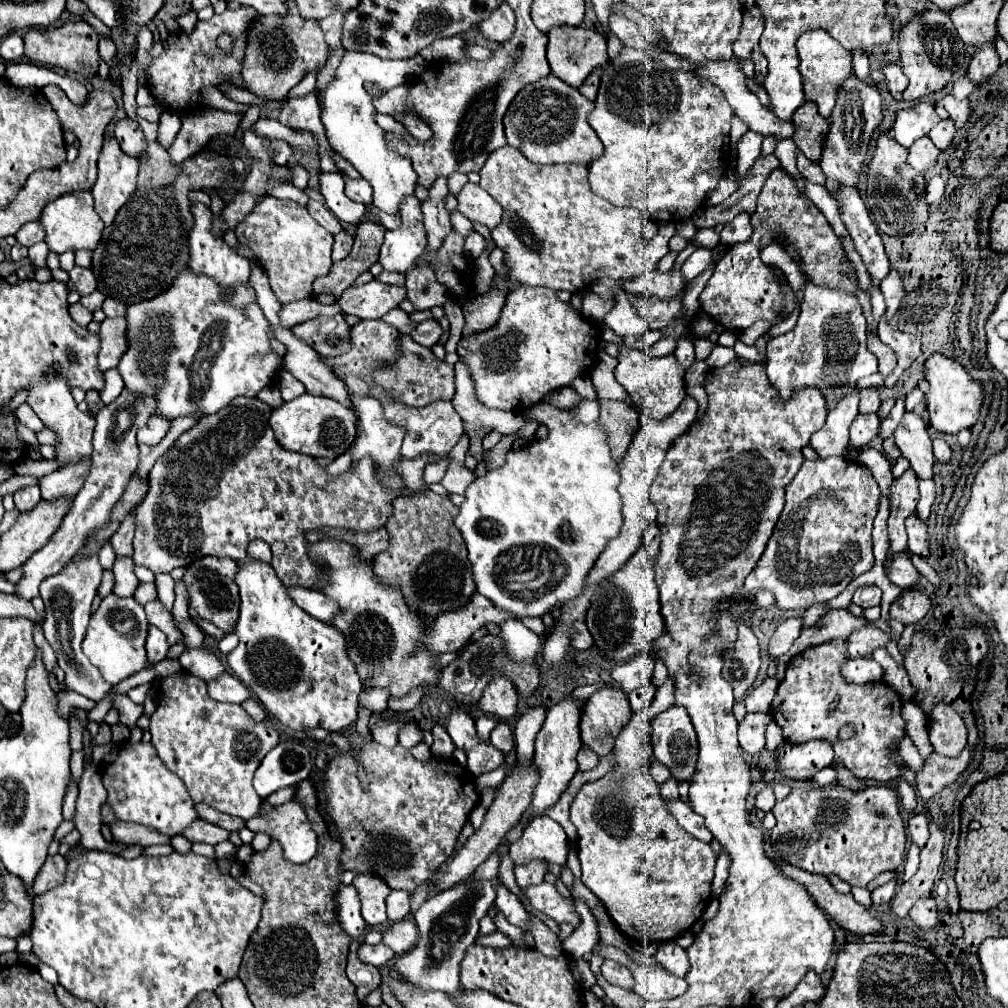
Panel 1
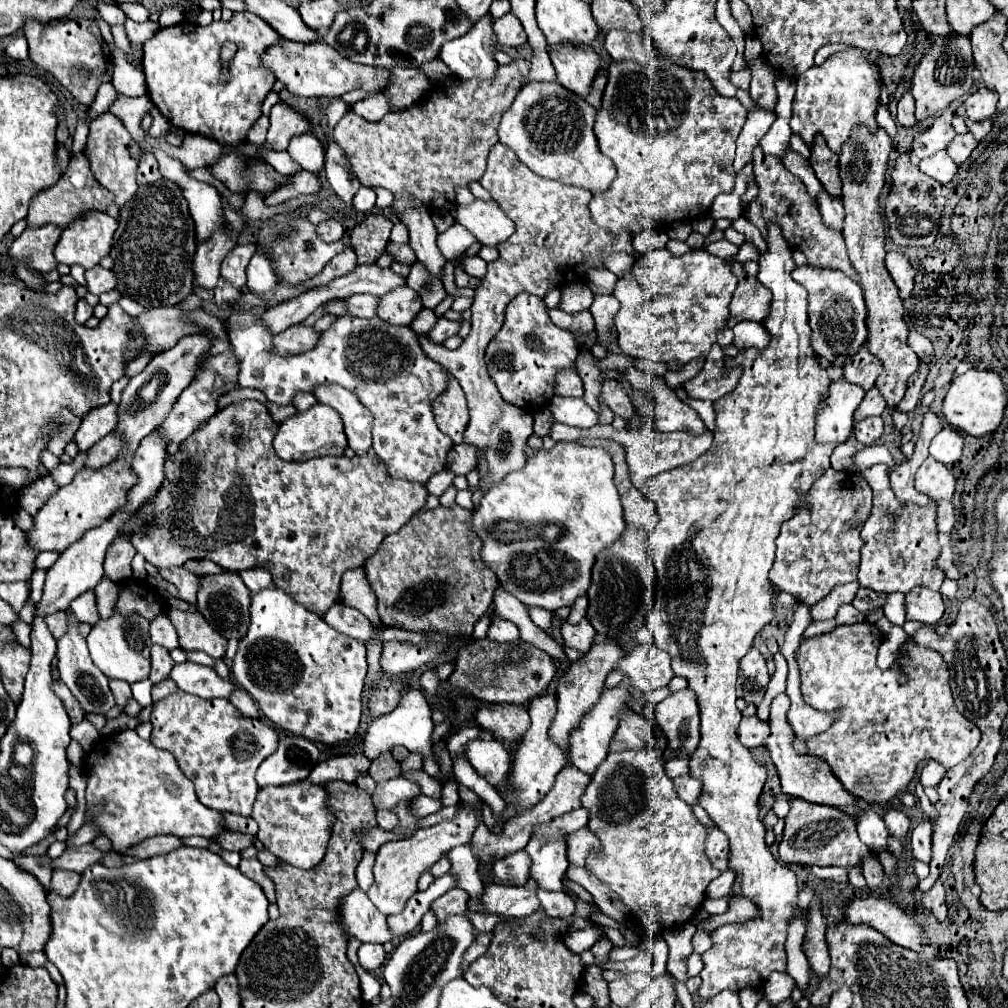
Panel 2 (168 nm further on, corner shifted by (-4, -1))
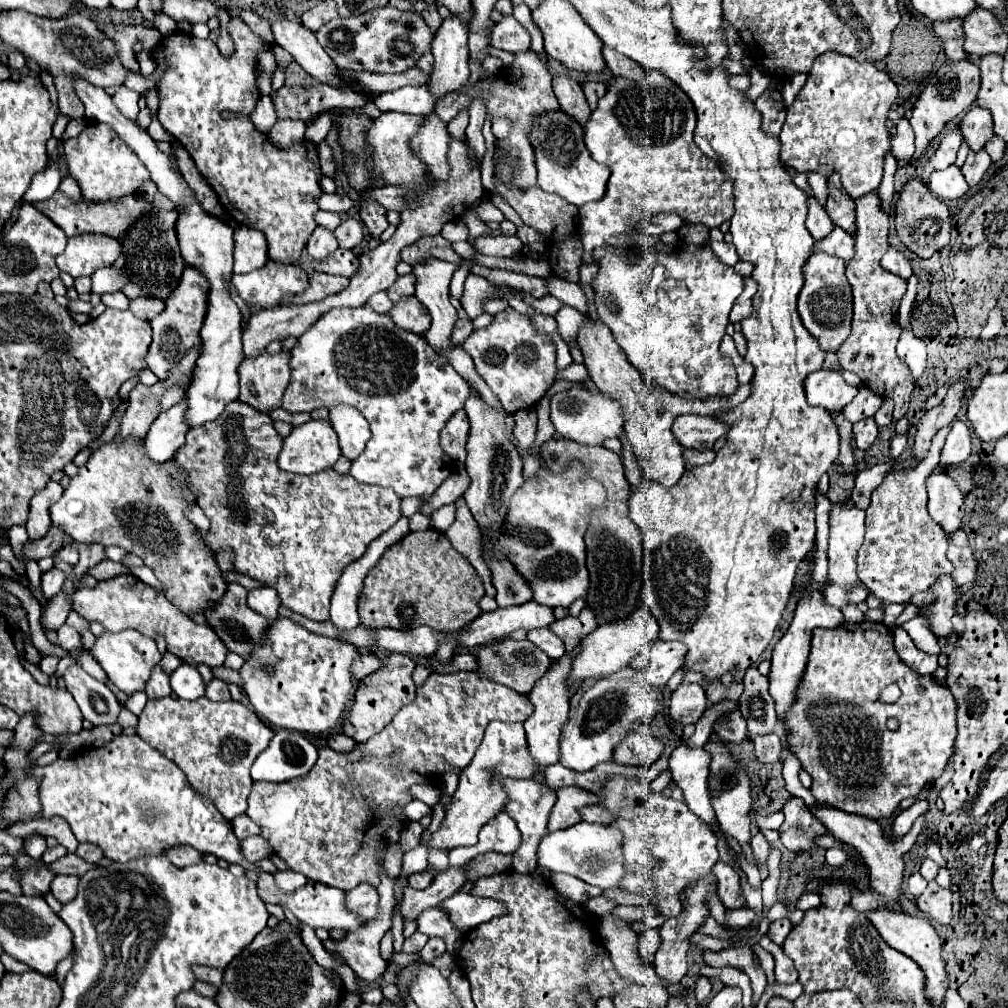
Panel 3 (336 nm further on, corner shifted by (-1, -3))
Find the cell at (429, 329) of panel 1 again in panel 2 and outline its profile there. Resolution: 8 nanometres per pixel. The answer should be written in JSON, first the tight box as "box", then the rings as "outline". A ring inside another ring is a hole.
{"box":[429,317,461,343],"outline":[[[441,317],[441,319],[437,321],[437,325],[429,331],[429,339],[431,339],[433,343],[443,343],[445,339],[457,335],[459,327],[461,327],[461,323],[457,323],[457,321],[449,321],[449,319]]]}

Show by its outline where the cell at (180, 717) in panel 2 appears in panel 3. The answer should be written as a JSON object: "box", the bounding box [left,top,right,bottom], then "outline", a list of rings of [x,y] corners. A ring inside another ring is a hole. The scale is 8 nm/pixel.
{"box":[136,697,274,821],"outline":[[[172,697],[148,701],[140,713],[136,733],[166,759],[174,761],[186,773],[192,789],[210,797],[228,821],[246,811],[246,799],[252,787],[250,767],[274,735],[250,707],[238,701],[214,703],[206,697],[196,701]]]}

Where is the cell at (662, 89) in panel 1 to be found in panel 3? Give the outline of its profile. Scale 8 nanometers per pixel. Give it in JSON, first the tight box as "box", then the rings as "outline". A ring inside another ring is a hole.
{"box":[578,79,732,261],"outline":[[[614,79],[608,93],[600,99],[590,121],[584,125],[584,143],[596,163],[610,169],[606,195],[596,203],[580,207],[578,235],[584,245],[584,261],[592,261],[592,249],[606,247],[606,239],[612,235],[632,233],[640,221],[650,219],[658,213],[676,213],[686,223],[702,223],[706,227],[720,227],[732,219],[732,181],[726,179],[722,165],[708,159],[694,143],[692,133],[696,127],[696,111],[688,95],[678,87],[654,87],[650,83],[638,83],[628,79]]]}

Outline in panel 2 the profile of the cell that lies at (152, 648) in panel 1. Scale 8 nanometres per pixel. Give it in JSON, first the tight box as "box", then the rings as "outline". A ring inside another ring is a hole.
{"box":[149,645,175,683],"outline":[[[161,645],[151,647],[151,675],[149,675],[149,679],[153,683],[159,683],[159,681],[167,679],[173,665],[175,663],[173,663],[173,659],[171,659],[171,655],[165,647],[161,647]]]}

